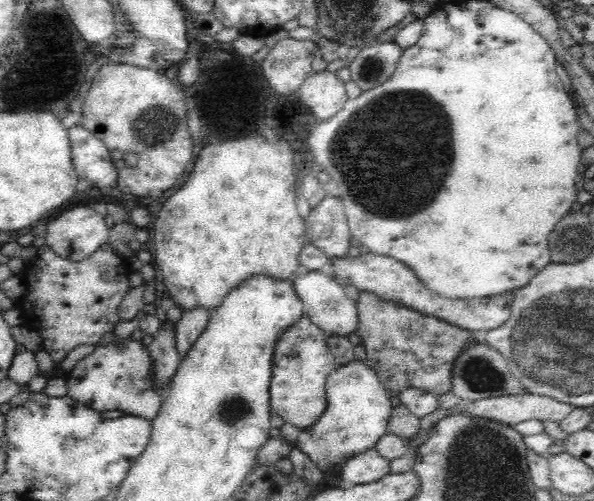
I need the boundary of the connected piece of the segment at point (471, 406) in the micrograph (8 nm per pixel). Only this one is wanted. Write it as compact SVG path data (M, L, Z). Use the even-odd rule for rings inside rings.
M525 393L464 403L463 413L478 419L497 420L509 426L529 419L547 421L554 425L568 417L573 409L570 404L556 401L541 393Z

